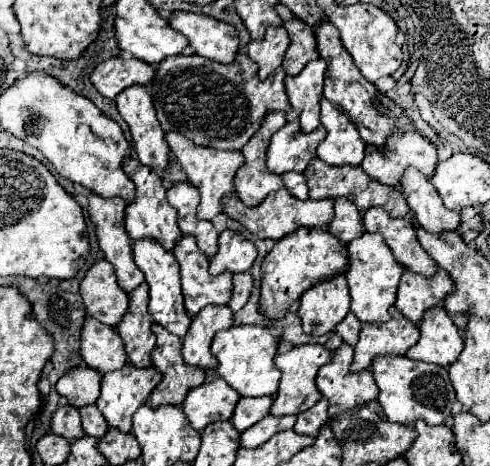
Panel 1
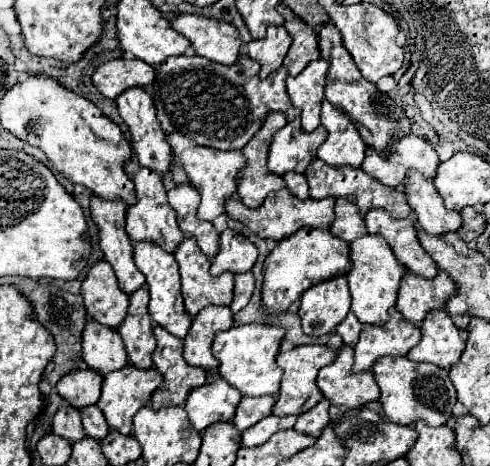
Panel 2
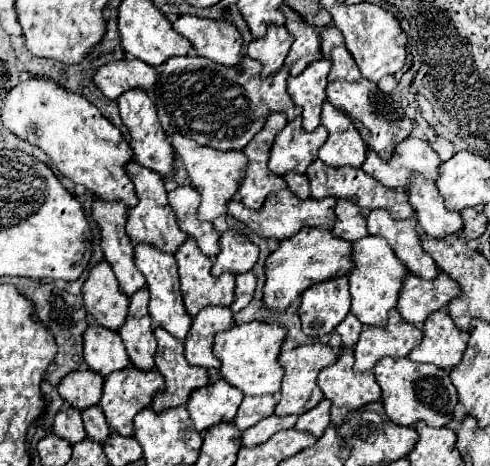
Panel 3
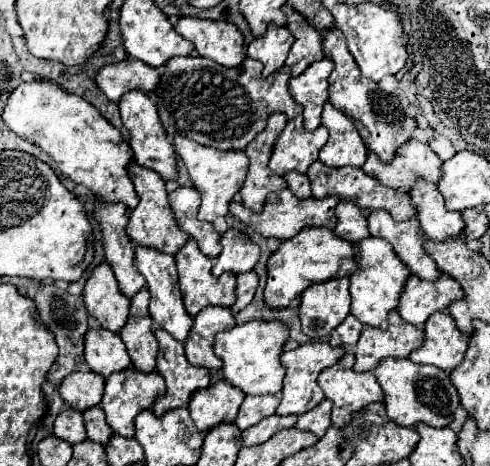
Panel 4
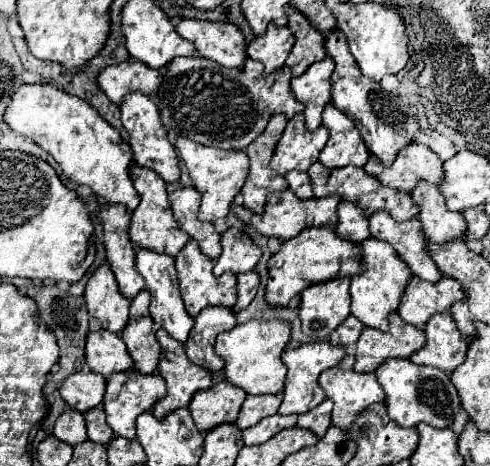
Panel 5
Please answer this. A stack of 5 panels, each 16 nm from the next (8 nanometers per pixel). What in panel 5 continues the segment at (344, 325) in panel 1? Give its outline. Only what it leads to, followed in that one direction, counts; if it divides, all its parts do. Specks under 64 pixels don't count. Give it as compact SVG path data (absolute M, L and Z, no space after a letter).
M350 314L350 316L336 328L342 346L354 346L356 340L358 340L358 336L360 336L360 332L362 332L362 328L364 328L364 324L362 324L356 316Z

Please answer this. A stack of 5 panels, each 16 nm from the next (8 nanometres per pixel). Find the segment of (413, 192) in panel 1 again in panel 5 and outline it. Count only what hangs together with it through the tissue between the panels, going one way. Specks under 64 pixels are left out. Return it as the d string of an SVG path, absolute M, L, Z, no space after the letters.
M420 182L412 198L420 206L420 222L426 232L426 238L432 244L446 244L450 240L466 238L466 220L460 212L452 212L446 208L444 196L438 186Z

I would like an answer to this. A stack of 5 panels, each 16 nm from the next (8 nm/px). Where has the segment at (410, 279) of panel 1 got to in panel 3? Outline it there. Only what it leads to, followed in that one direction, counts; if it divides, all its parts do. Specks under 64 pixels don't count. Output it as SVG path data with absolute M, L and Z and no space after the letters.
M440 272L436 280L424 280L408 274L396 310L406 322L420 326L432 312L444 310L446 304L458 296L460 286L444 272Z

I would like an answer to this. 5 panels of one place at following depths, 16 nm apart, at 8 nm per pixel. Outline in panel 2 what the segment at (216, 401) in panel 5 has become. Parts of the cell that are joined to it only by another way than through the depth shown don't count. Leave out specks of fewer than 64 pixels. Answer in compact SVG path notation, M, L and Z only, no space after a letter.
M218 378L206 388L196 388L186 400L186 412L192 420L192 426L202 432L216 422L230 422L236 414L236 408L242 400L242 394L228 386L226 380Z

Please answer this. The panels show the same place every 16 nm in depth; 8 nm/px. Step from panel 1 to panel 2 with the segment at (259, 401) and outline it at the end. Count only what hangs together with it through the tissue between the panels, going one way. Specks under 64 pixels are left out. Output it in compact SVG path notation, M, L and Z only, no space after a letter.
M274 394L274 396L258 396L258 398L244 396L238 410L236 410L236 416L232 420L234 426L240 432L254 426L256 422L260 422L262 418L272 414L272 408L274 408L276 400L278 400L278 394Z

